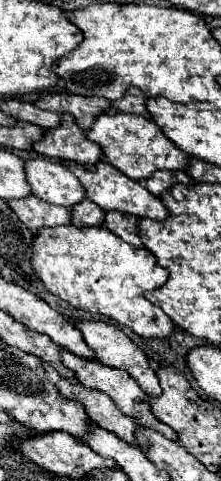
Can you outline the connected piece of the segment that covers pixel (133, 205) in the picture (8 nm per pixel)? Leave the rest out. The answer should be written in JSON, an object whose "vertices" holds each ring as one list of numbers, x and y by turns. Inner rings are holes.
{"vertices":[[72,161,66,163,66,167,80,179,80,185,84,185,84,191,88,193,86,199,94,201,104,211,120,211,120,213,130,213,130,215,140,217,140,219,148,217,154,221,164,221,168,217,166,207,162,205,162,201,156,195,148,193,148,189,140,181,132,181,130,177,120,173,118,169,114,169,106,161,98,161,92,171,90,171,90,167,82,167,82,165,76,165]]}

